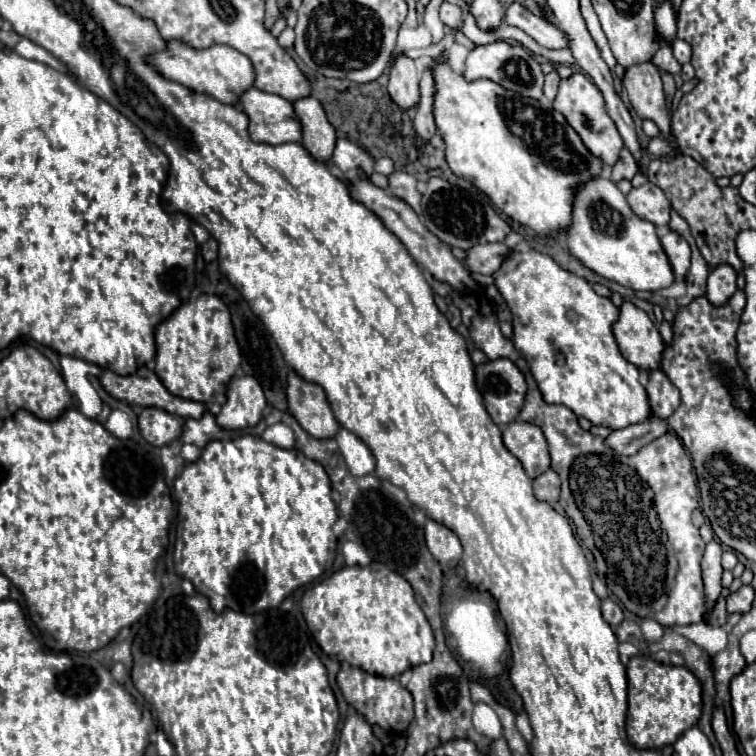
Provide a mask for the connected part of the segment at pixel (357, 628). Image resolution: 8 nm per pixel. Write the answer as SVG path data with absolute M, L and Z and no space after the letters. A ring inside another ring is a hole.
M370 563L368 567L342 567L340 571L312 585L302 597L302 613L322 651L332 659L338 657L340 663L346 661L352 667L360 667L374 675L396 677L408 667L432 661L432 651L436 645L432 627L416 603L410 583L384 563Z

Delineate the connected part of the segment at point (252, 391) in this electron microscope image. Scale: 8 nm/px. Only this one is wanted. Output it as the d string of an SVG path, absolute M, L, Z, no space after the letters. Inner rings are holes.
M232 377L226 389L226 403L216 415L216 423L226 429L244 429L248 425L256 425L266 407L266 397L262 393L260 383L250 377Z

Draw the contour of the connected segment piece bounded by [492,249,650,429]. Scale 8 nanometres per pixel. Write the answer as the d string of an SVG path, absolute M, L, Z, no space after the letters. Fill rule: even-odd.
M536 249L512 251L512 255L504 259L500 269L492 277L512 313L514 345L530 363L532 375L546 403L566 405L578 417L592 421L592 425L606 425L610 429L622 429L650 417L646 389L638 381L640 369L626 361L618 351L618 343L612 333L612 325L614 321L618 321L618 309L610 299L600 297L586 279L564 271L550 255ZM556 349L566 357L564 365L556 363Z

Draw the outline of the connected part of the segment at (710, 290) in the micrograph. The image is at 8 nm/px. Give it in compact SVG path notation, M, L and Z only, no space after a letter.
M718 265L710 271L706 299L712 305L726 305L726 301L736 293L736 271L730 265Z

